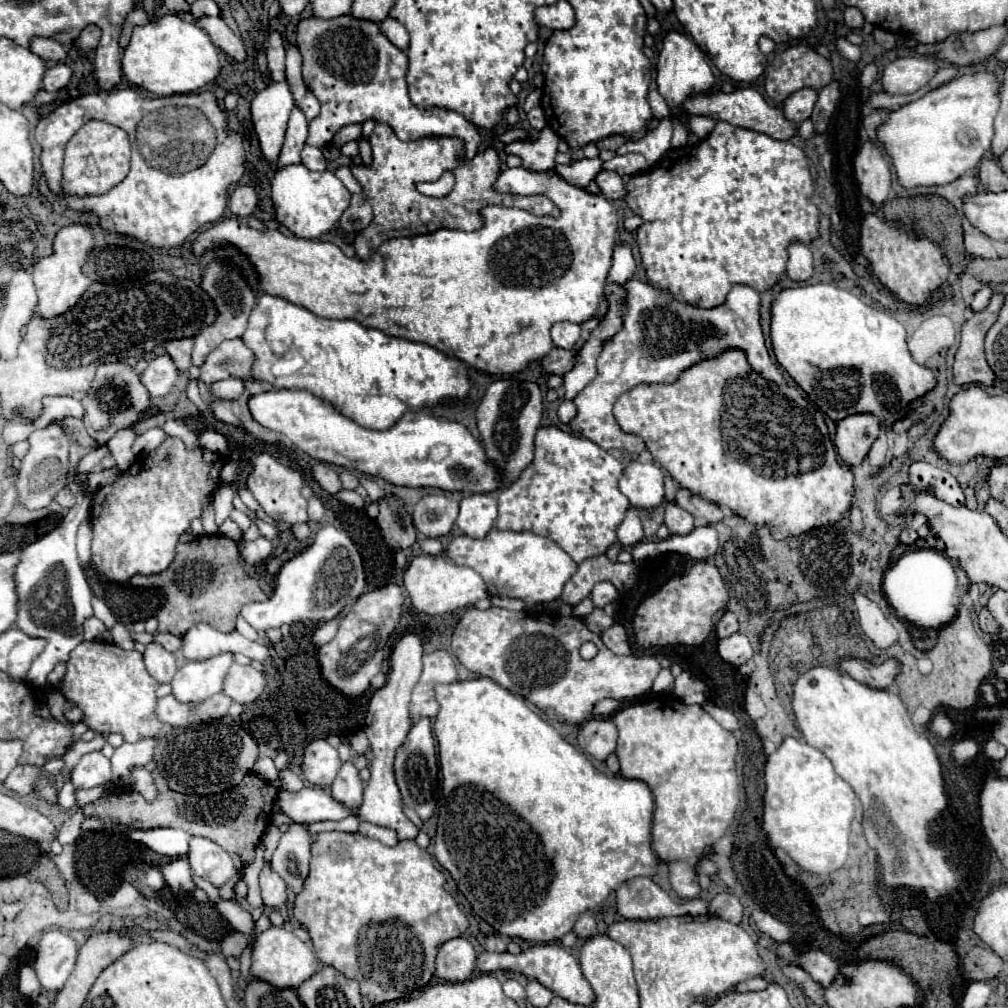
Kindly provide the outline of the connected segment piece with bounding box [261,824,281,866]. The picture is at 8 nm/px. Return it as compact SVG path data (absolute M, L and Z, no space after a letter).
M271 824L271 826L265 830L263 838L261 838L261 840L263 840L263 846L265 846L263 860L265 860L267 866L271 864L271 856L273 856L273 852L275 852L277 844L279 844L279 838L281 838L281 832L279 832L279 828L277 828L275 824Z

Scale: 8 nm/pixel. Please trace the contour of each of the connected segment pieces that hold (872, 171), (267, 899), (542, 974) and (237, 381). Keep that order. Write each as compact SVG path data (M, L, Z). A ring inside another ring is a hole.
M867 140L855 158L855 178L861 192L877 206L889 198L891 192L891 164L883 150Z
M263 868L259 874L259 886L263 904L267 908L279 908L287 902L287 884L271 868Z
M541 944L541 946L533 946L527 952L521 954L509 954L509 952L501 952L501 954L493 954L493 952L481 952L477 956L477 970L491 974L497 970L515 970L521 972L529 978L539 980L545 988L549 988L551 992L555 992L557 996L573 1002L573 1004L581 1004L581 1006L591 1006L595 1002L595 994L589 986L589 982L583 978L579 962L563 948L563 946L555 946L555 944Z
M231 376L225 380L217 380L211 384L211 396L213 400L237 400L245 392L247 380Z

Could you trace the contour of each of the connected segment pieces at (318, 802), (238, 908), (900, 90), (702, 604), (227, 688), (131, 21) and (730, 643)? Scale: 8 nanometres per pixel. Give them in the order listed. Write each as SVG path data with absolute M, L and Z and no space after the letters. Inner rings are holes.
M315 786L301 788L295 794L283 790L279 792L277 802L281 806L281 812L285 812L297 824L341 820L351 814L343 804L337 804L329 792Z
M221 900L217 904L217 910L221 912L221 916L225 916L235 930L243 932L247 936L247 940L251 944L255 944L255 924L253 924L253 918L249 914L249 910L245 910L239 902L231 902L231 900Z
M909 56L891 62L883 72L883 88L889 94L913 94L927 86L937 74L939 64L927 56Z
M697 562L689 574L669 580L655 594L645 598L635 614L633 630L641 646L665 646L665 644L687 644L699 646L713 630L715 614L727 612L729 592L723 584L719 568L709 562Z
M231 664L223 682L223 694L227 694L239 704L247 704L257 700L263 690L265 690L265 678L259 670L255 670L253 666Z
M133 8L133 10L129 12L129 16L127 16L125 24L123 24L123 32L121 32L119 46L121 46L121 48L125 48L125 46L129 44L133 26L137 26L137 24L147 24L147 22L149 22L149 14L147 14L143 8Z
M731 634L723 640L719 640L719 654L725 662L733 664L733 666L741 666L745 662L749 662L753 658L753 648L751 648L751 642L745 634Z

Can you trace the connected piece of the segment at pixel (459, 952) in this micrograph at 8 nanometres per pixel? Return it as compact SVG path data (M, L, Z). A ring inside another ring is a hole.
M451 938L441 944L435 960L435 976L445 982L463 982L473 974L475 950L465 938Z

